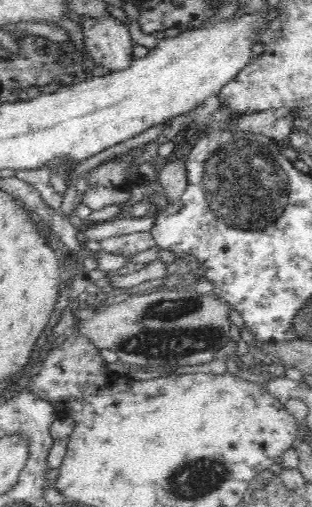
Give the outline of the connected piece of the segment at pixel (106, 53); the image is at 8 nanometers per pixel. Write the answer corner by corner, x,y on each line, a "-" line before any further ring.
81,16
84,45
97,66
115,72
125,70
133,62
135,42
125,23
110,16

